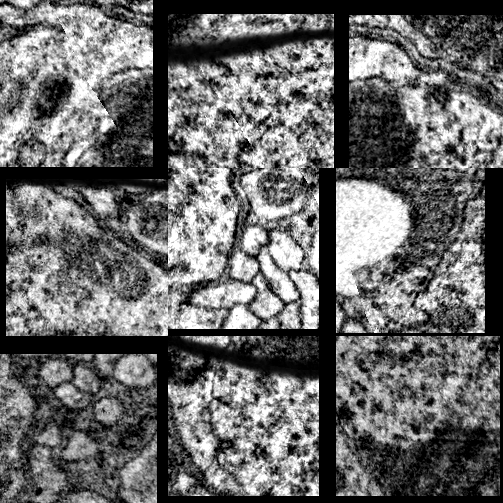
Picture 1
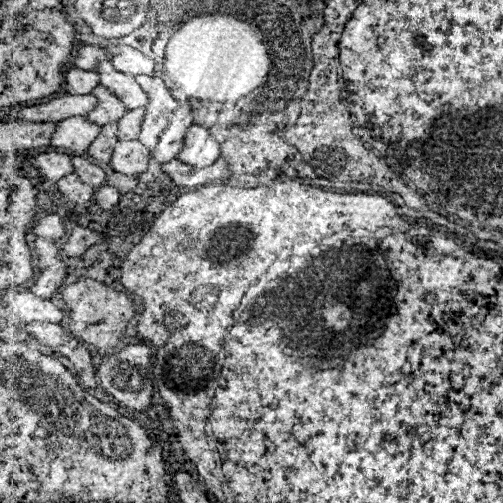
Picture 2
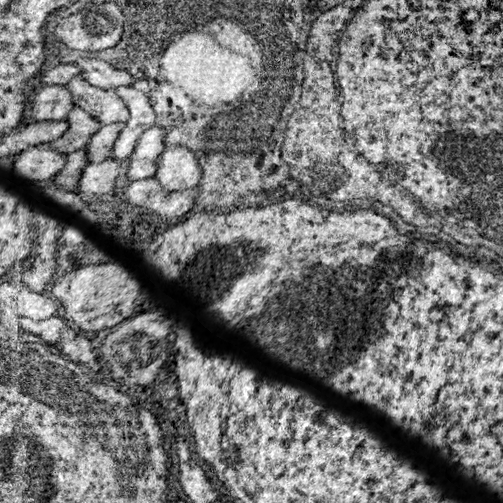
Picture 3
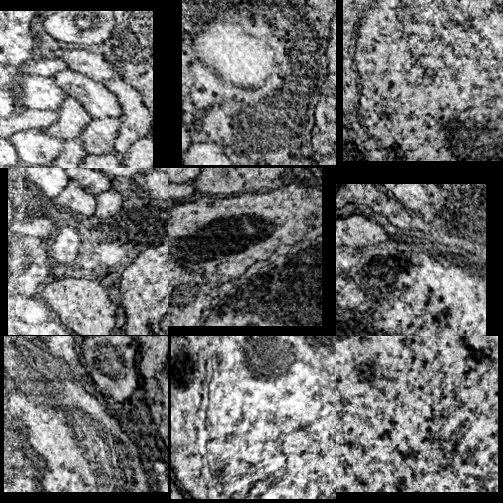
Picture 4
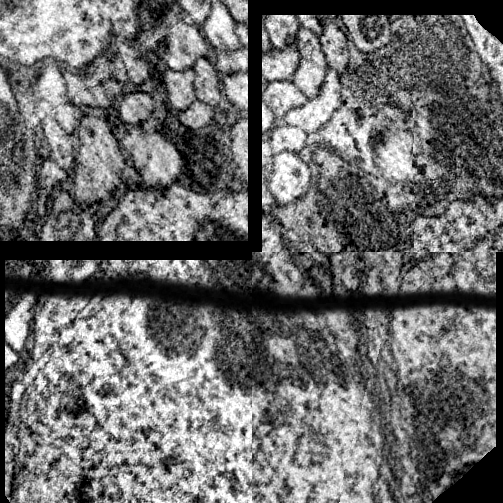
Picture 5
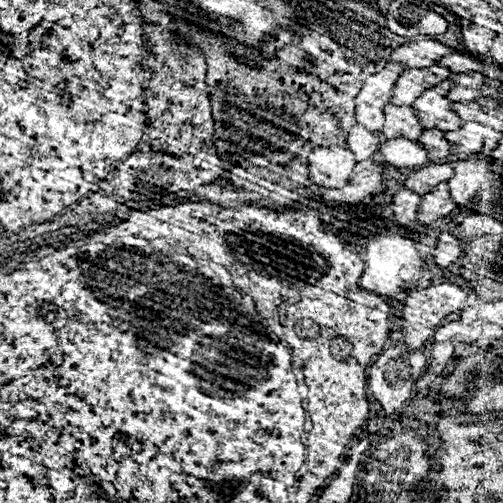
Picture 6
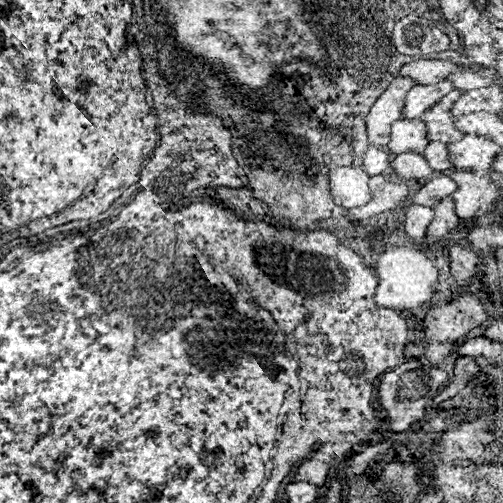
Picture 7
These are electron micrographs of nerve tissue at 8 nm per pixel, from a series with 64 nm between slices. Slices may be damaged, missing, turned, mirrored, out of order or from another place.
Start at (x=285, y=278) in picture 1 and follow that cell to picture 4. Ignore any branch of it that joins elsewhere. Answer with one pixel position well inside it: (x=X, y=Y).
(x=98, y=100)

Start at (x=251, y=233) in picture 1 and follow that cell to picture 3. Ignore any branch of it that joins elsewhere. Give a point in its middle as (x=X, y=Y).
(x=61, y=75)

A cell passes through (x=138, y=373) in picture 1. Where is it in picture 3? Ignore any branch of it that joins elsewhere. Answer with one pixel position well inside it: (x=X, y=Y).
(x=100, y=178)

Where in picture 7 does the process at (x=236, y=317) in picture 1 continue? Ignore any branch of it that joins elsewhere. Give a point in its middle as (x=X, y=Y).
(x=473, y=150)

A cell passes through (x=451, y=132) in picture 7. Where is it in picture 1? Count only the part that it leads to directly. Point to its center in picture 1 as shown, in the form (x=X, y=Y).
(x=266, y=304)

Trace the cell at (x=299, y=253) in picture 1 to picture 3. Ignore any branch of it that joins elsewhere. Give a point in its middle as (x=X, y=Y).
(x=105, y=76)

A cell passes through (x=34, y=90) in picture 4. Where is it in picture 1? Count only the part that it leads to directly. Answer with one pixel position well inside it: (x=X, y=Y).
(x=242, y=267)

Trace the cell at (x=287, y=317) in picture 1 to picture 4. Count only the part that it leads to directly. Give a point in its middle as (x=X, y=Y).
(x=98, y=138)

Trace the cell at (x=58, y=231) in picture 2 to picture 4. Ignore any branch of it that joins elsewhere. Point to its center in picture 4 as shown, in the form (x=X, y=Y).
(x=42, y=227)

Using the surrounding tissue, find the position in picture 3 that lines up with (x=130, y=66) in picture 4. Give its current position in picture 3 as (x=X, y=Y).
(x=133, y=70)

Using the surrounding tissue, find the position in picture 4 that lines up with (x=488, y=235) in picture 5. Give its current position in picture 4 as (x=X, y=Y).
(x=360, y=39)

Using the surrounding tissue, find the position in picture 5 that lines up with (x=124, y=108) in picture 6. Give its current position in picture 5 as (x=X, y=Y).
(x=434, y=282)

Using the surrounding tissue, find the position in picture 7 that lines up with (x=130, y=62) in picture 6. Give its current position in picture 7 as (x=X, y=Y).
(x=136, y=80)

